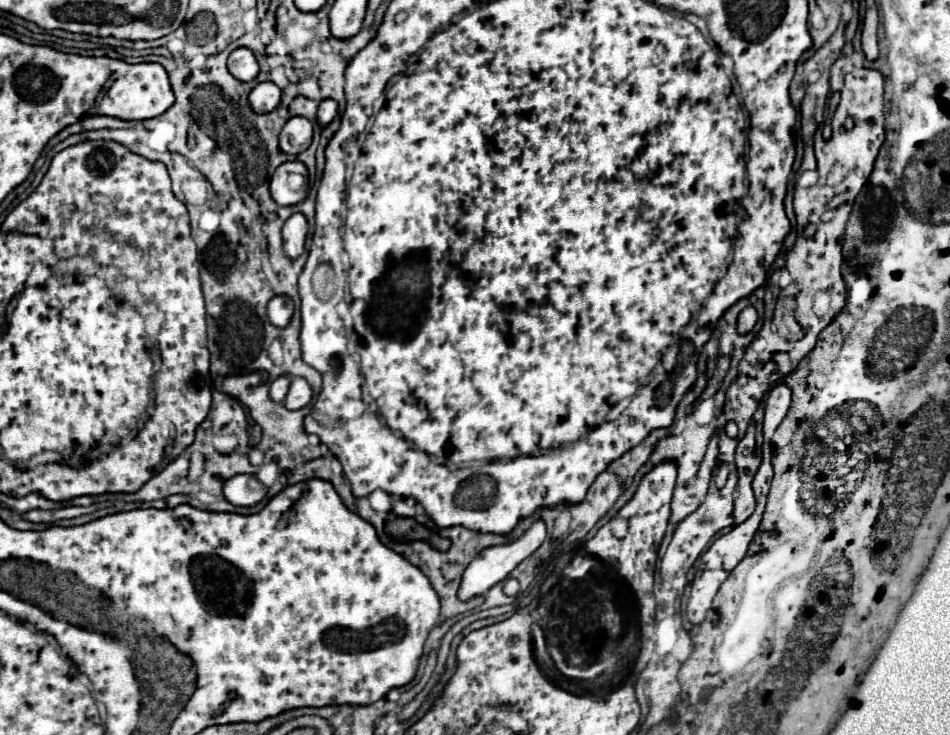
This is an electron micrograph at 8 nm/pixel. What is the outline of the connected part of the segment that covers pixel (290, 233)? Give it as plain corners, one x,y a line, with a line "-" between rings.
292,214
282,228
282,236
284,236
284,252
290,258
298,258
304,252
308,236
308,222
304,214

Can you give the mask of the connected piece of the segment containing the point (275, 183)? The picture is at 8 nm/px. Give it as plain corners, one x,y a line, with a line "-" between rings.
292,160
292,162
284,162
282,166
276,168
272,180
270,180
270,192
272,192
272,198
278,206
294,206
298,202
302,202
308,194
306,188
300,188
300,190
292,190
288,186
288,176
292,172
298,172
298,174
306,174
306,166
298,160

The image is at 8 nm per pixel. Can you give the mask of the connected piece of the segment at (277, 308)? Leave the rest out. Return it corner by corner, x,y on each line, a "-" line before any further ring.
274,296
268,302
268,320
274,326
278,326
278,328
288,326
292,314
294,314
294,304
292,304
290,296

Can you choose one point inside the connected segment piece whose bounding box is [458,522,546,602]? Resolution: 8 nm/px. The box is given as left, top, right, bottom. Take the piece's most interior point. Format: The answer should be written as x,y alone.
494,564

